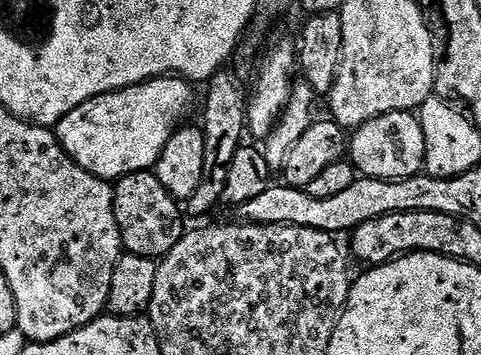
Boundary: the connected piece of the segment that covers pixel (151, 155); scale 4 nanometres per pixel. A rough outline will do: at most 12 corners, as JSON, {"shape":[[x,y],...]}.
{"shape":[[191,84],[92,97],[57,123],[68,157],[107,181],[149,171]]}

